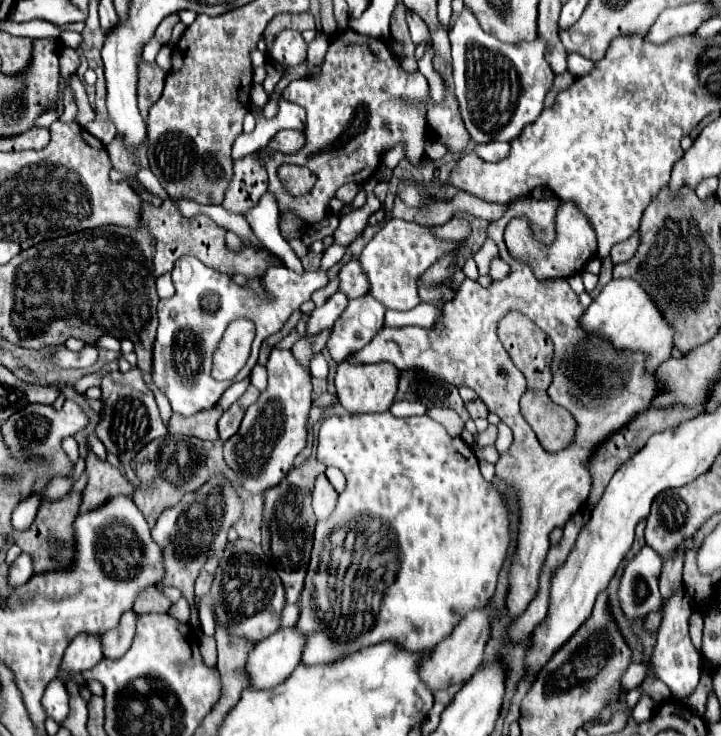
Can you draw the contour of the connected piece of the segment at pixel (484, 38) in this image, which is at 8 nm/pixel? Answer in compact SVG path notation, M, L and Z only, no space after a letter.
M464 5L458 21L450 29L450 45L452 45L452 69L454 69L454 85L456 85L456 99L460 103L462 121L472 135L474 143L488 143L488 141L510 141L520 131L538 119L544 109L544 99L554 83L554 73L546 61L550 45L544 37L536 37L534 41L522 41L520 45L500 43L496 37L484 33L480 23L476 21L474 13Z

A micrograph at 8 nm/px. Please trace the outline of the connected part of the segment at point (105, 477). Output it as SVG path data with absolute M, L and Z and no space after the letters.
M88 451L86 455L86 475L88 475L88 483L82 491L80 511L96 509L114 495L132 497L134 493L134 485L120 473L120 469L96 457L94 451Z

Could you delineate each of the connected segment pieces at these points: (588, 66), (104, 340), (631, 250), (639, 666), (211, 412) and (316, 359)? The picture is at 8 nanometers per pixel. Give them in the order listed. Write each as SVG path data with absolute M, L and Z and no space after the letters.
M568 55L568 71L574 75L574 77L580 77L584 73L590 73L594 69L596 63L592 63L590 59L586 57L580 57L580 55Z
M102 335L94 345L106 350L114 350L118 352L121 350L120 340L112 337L112 335Z
M636 231L632 237L628 237L628 241L622 241L622 243L618 243L618 245L612 247L612 253L610 253L612 261L614 263L622 263L622 261L632 259L634 253L636 253L636 245L638 243L640 243L640 233Z
M632 663L628 667L628 671L624 673L624 681L622 681L622 689L634 689L642 683L642 679L646 677L646 673L652 673L652 665L650 663Z
M214 405L212 409L200 411L192 417L182 417L182 415L172 415L170 417L170 433L178 433L184 437L198 437L204 441L216 441L218 439L218 417L222 415L222 407Z
M318 353L318 355L312 357L312 361L310 361L310 373L312 373L312 377L326 379L326 375L328 375L328 363L322 357L322 353Z

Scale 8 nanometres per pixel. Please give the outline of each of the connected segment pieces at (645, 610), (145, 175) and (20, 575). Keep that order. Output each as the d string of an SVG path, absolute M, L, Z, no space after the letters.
M644 545L640 553L626 565L620 583L620 601L628 617L642 617L662 607L662 597L658 589L662 559Z
M142 169L138 175L140 175L140 181L144 183L144 187L146 187L150 193L156 193L156 197L160 197L162 201L170 199L170 197L168 197L168 193L164 193L164 189L162 189L160 181L156 181L156 177L150 173L150 169Z
M22 553L12 565L10 565L10 571L8 571L8 585L10 587L16 587L16 585L24 585L30 577L32 577L32 561L26 553Z

